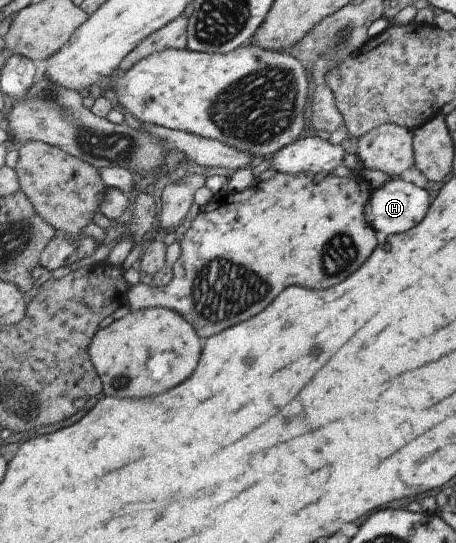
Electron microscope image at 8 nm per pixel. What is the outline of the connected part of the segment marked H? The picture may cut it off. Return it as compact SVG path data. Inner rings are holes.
M390 178L388 183L375 189L365 207L365 216L367 222L374 227L378 233L394 235L394 233L404 233L412 227L416 227L428 213L432 203L432 197L427 189L420 189L410 181L404 181L401 178Z

